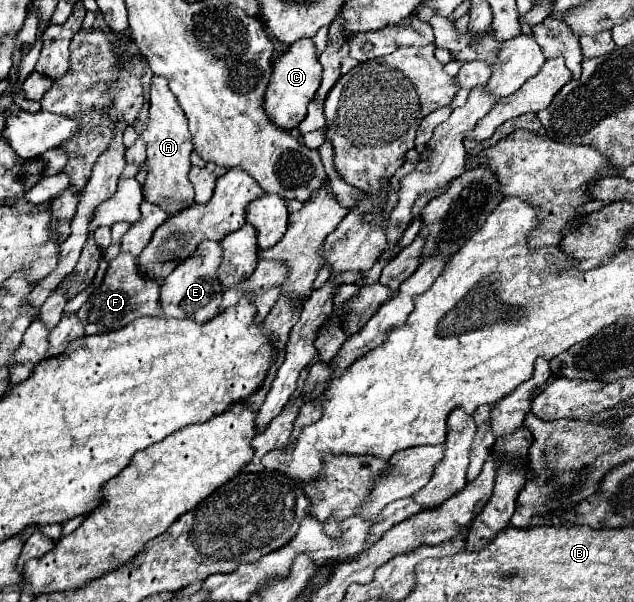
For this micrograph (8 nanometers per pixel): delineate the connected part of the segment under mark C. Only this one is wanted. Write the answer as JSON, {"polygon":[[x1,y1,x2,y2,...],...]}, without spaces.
{"polygon":[[302,38,294,42,288,48,288,52,274,62,272,78,264,100,264,112,272,116,272,124,280,124,280,128,288,128,288,130,298,128,298,124,306,118,306,108,320,86,320,74,322,74,322,66,316,58,316,48,310,38]]}

